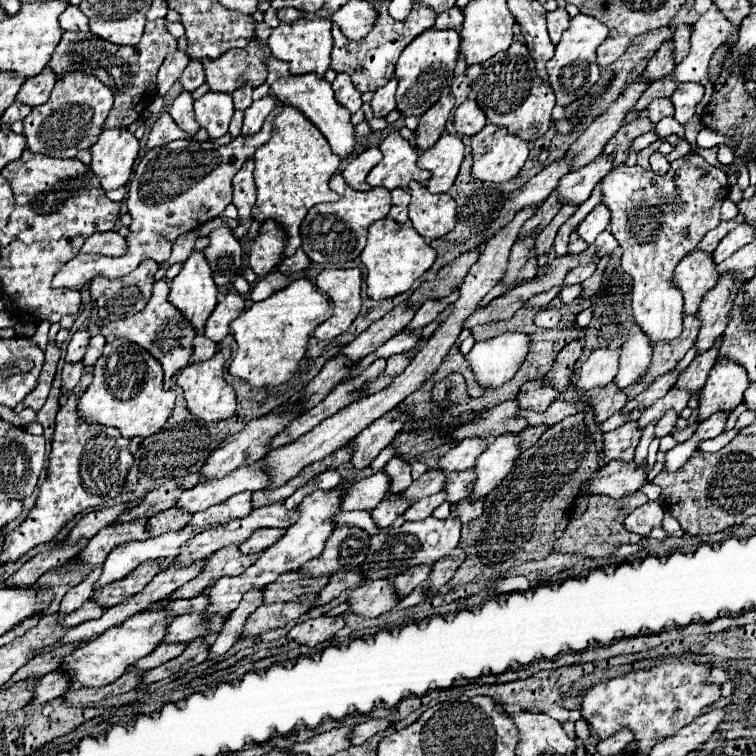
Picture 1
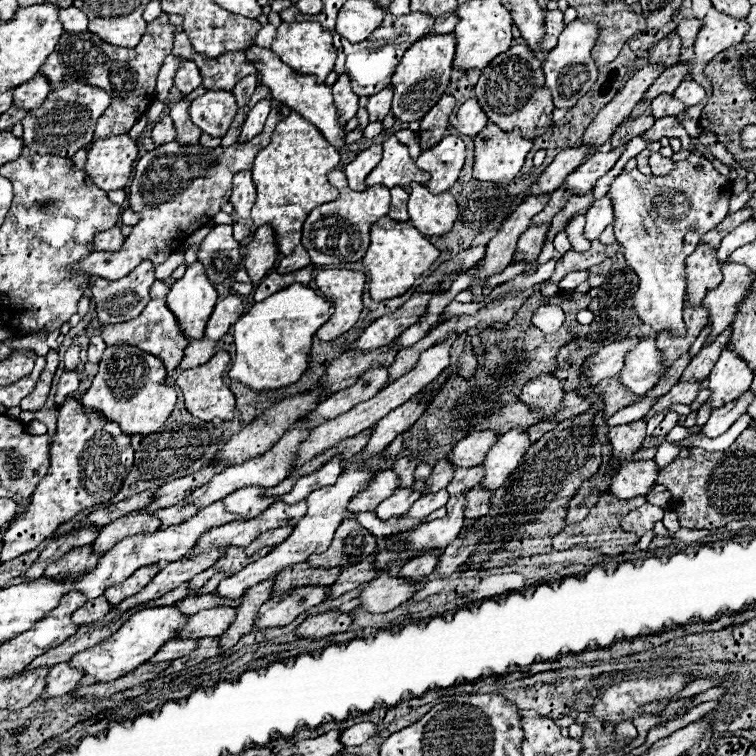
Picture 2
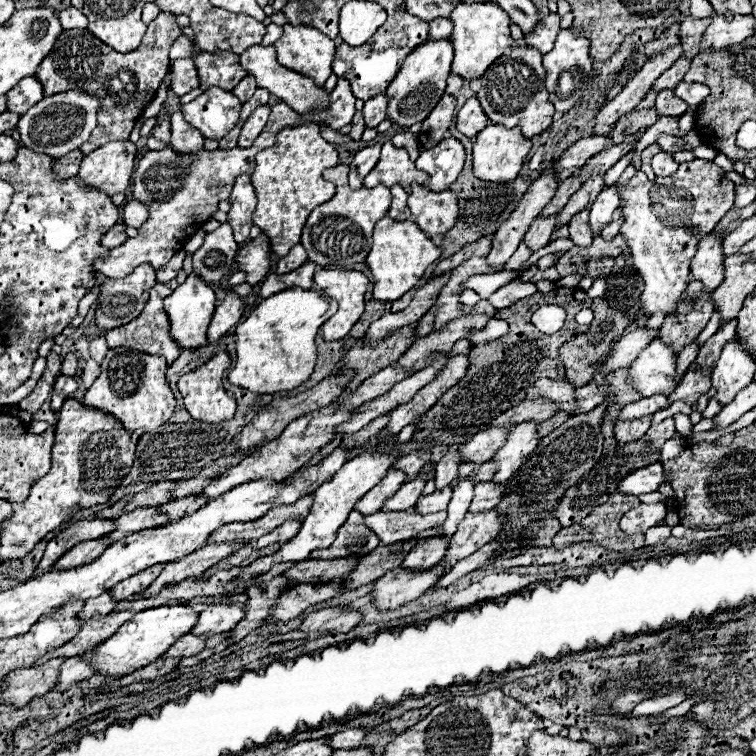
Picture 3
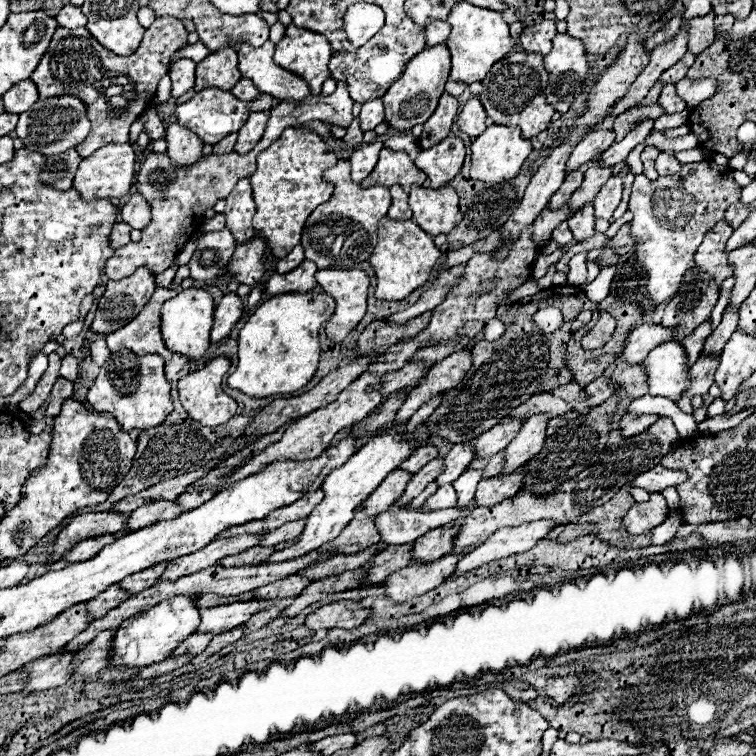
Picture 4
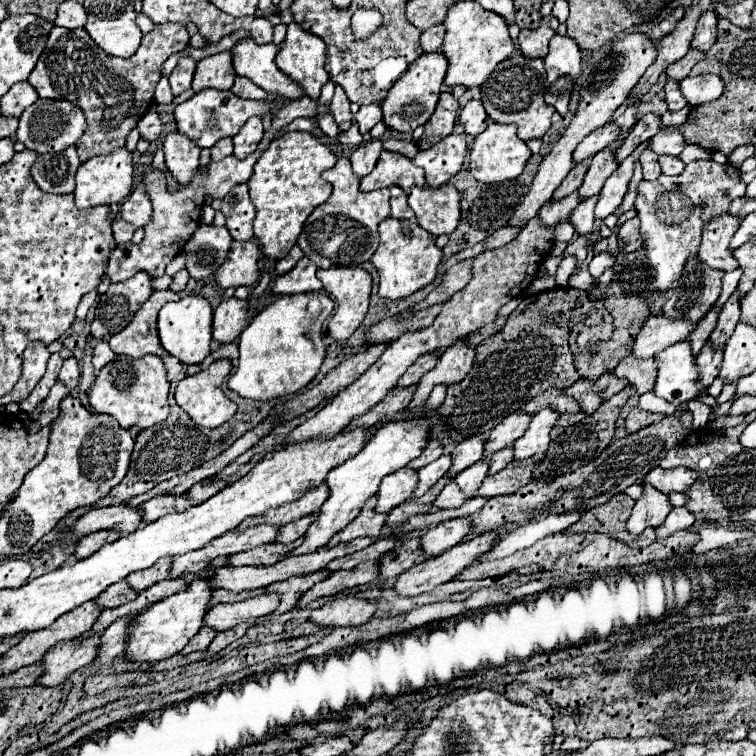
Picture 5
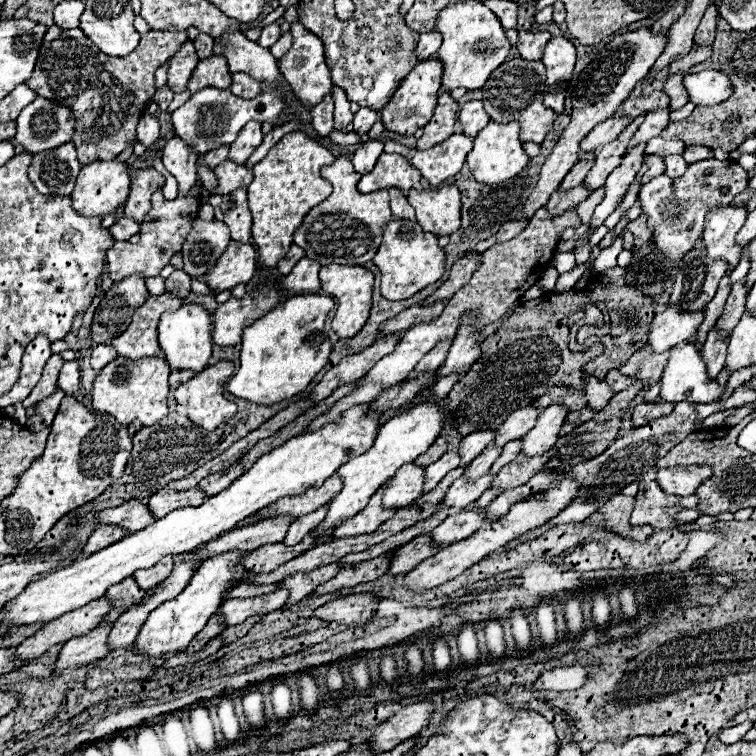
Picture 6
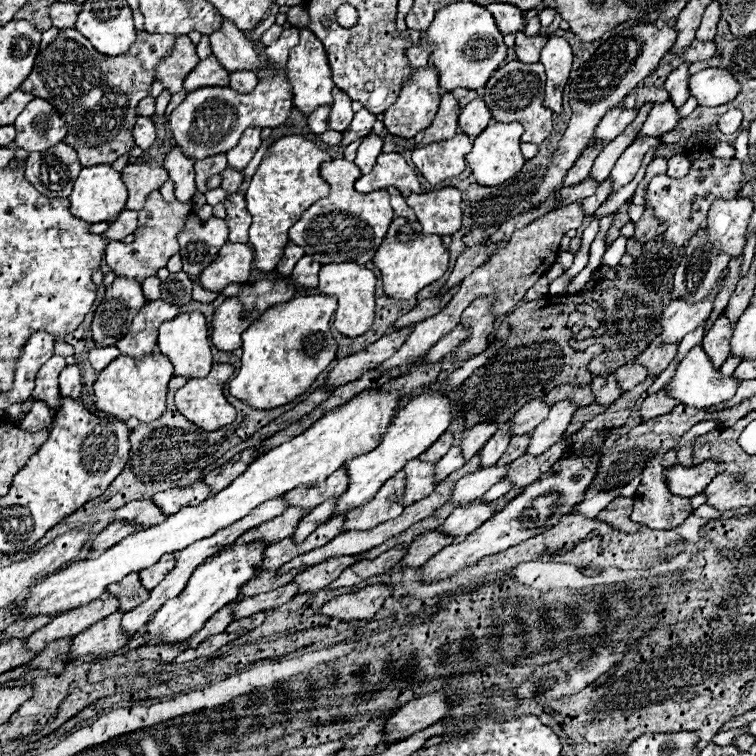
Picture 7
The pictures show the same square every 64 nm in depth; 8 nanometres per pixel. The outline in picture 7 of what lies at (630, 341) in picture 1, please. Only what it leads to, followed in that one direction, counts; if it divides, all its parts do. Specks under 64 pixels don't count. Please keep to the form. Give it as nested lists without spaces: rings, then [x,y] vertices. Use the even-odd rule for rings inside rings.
[[[700,344],[694,346],[694,348],[690,348],[684,354],[684,358],[680,360],[680,364],[676,366],[674,376],[666,384],[666,390],[668,390],[668,396],[670,398],[676,398],[678,402],[690,404],[694,408],[708,408],[708,406],[720,404],[724,400],[730,400],[734,396],[736,388],[738,388],[738,382],[732,376],[722,378],[720,376],[720,370],[714,370],[714,366],[710,364],[710,360],[704,354],[704,350],[702,350]]]

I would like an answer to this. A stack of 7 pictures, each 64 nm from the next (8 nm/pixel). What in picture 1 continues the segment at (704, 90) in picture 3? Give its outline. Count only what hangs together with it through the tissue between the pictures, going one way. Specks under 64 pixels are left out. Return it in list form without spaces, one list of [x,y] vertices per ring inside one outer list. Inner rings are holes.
[[[682,82],[678,84],[676,92],[672,94],[672,102],[674,102],[674,118],[680,122],[680,124],[686,124],[692,116],[694,116],[694,110],[696,106],[700,104],[704,96],[704,86],[698,84],[698,82]]]

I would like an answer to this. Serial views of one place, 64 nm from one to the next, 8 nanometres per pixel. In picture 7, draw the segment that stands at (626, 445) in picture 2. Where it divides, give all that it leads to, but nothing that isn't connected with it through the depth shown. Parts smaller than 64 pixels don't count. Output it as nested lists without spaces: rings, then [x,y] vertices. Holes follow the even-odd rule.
[[[662,388],[658,394],[652,394],[648,396],[640,408],[638,408],[638,414],[642,418],[642,422],[648,422],[652,418],[658,418],[666,412],[672,412],[672,408],[678,406],[678,400],[670,400],[670,396],[666,396],[666,388]]]

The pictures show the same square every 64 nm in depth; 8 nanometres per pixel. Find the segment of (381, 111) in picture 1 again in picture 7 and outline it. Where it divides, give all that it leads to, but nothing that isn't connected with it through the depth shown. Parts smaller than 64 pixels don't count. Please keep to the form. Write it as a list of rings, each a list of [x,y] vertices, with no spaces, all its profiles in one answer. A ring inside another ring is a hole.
[[[362,108],[360,112],[354,114],[354,120],[350,124],[350,130],[344,132],[344,140],[342,140],[342,146],[348,146],[350,142],[358,140],[358,138],[364,138],[372,132],[372,124],[376,122],[376,114],[368,112],[366,108]]]

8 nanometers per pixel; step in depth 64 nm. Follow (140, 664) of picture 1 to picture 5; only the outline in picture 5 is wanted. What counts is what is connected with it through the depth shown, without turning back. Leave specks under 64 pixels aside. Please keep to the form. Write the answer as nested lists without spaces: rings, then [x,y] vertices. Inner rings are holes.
[[[200,628],[200,632],[182,648],[182,654],[190,654],[190,652],[202,652],[208,648],[208,644],[214,640],[216,632],[212,628]]]

